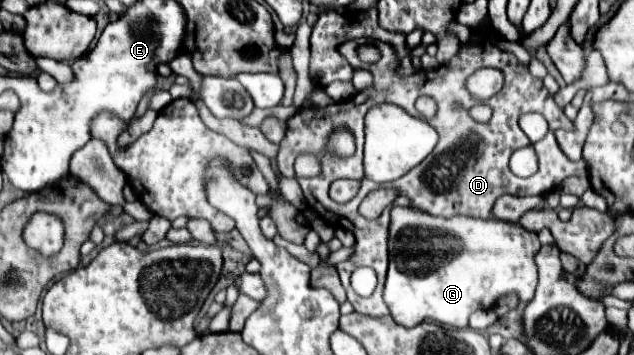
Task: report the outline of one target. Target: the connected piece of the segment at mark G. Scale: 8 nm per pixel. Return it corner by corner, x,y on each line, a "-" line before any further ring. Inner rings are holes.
393,207
389,223
389,271
383,299
403,327
415,327
419,321
435,321
453,327
467,327
469,315
477,309
491,309
497,299
515,293
527,303
535,295
537,265
534,256
541,249
539,237
519,223
501,219
479,219
455,215
451,219
429,215
417,207

